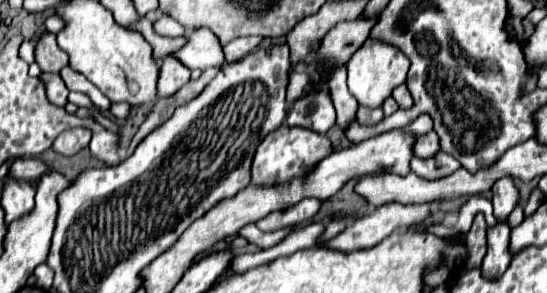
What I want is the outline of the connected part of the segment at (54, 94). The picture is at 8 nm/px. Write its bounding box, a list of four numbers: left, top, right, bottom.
[42,74,68,106]

